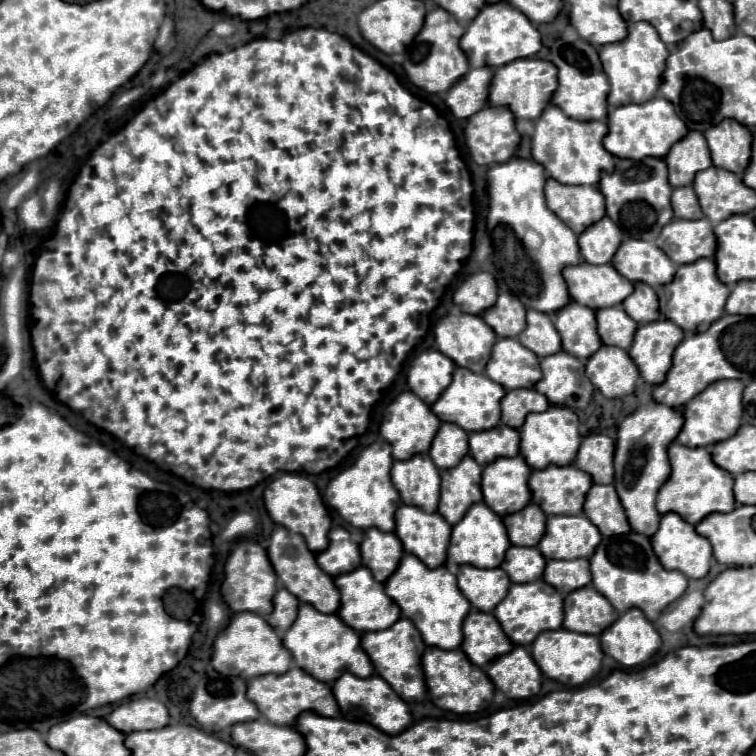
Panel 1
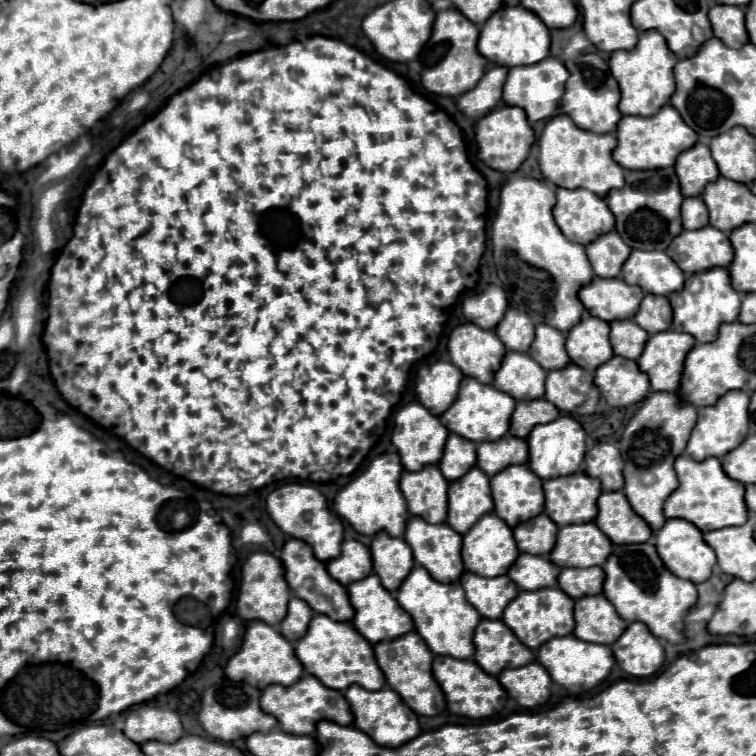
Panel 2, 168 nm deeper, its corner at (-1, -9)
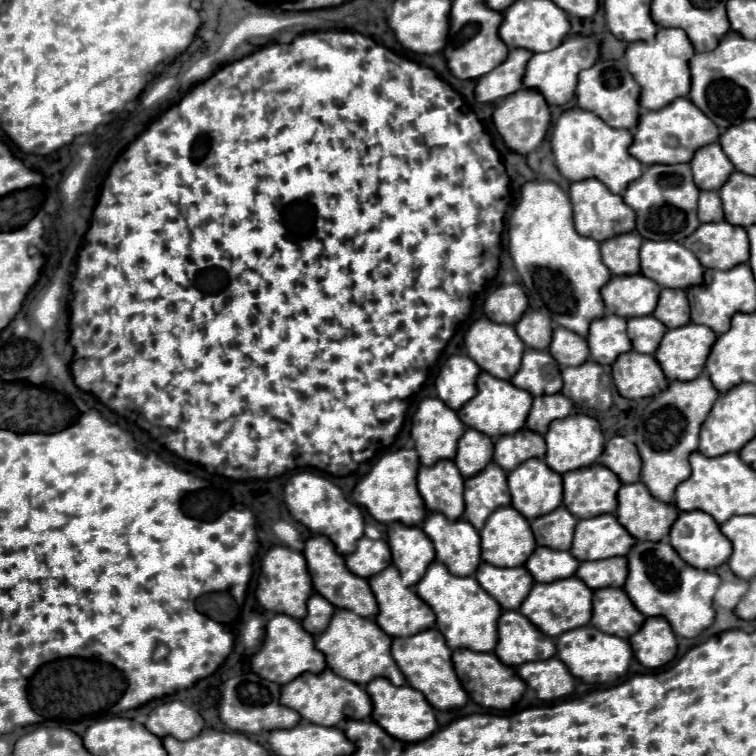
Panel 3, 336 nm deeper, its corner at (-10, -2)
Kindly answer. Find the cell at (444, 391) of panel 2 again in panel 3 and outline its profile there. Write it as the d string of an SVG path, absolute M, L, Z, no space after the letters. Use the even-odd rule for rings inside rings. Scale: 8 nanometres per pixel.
M465 354L451 356L439 370L435 378L435 388L439 400L449 408L459 410L471 396L475 396L475 380L481 368Z

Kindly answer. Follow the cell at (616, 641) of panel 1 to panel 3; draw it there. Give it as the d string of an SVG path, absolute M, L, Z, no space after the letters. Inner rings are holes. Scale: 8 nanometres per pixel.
M661 616L647 618L637 634L629 638L635 658L645 668L661 668L675 658L677 642L671 626Z

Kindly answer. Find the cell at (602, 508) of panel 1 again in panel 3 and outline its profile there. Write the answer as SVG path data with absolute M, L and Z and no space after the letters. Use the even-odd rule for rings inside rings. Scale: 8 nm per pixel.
M641 482L623 484L617 502L615 516L635 540L663 540L677 518L675 508L655 500Z

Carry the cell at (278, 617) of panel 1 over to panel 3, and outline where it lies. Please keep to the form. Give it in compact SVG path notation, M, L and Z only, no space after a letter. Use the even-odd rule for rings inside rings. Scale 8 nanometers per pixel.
M315 592L307 600L307 616L301 620L301 626L309 634L319 636L319 632L323 632L323 628L327 628L333 612L335 612L335 606Z

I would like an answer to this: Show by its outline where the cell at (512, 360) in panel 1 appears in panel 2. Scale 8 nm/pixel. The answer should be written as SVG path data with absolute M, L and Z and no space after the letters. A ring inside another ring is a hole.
M508 351L502 367L494 375L494 387L508 393L516 401L520 399L540 399L544 397L546 371L530 359L528 353Z

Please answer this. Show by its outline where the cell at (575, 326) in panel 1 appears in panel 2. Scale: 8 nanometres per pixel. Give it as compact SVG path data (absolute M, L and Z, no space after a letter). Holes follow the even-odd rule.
M586 315L578 325L574 325L566 337L566 351L582 369L594 371L602 363L614 357L610 347L610 325L598 317Z

